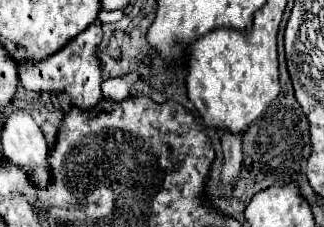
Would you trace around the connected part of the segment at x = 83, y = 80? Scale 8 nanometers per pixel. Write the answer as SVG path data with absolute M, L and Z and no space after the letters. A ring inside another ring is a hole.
M93 22L93 26L89 26L89 30L83 30L81 34L77 34L77 38L73 38L73 42L65 44L61 50L57 50L49 58L19 62L17 74L19 74L23 88L35 90L35 92L67 92L71 102L77 108L89 110L89 106L93 106L97 100L103 98L101 66L99 66L99 60L95 54L95 48L101 42L101 38L103 38L101 22Z

